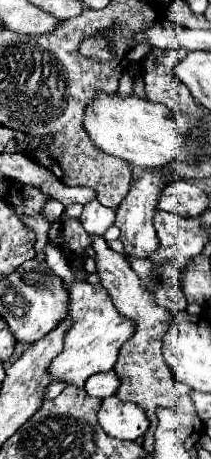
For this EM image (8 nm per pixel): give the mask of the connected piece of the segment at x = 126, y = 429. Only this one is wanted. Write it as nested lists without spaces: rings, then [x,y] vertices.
[[[111,397],[101,403],[97,421],[107,435],[127,441],[141,437],[149,427],[143,409],[135,407],[135,403],[123,403],[119,397]]]

